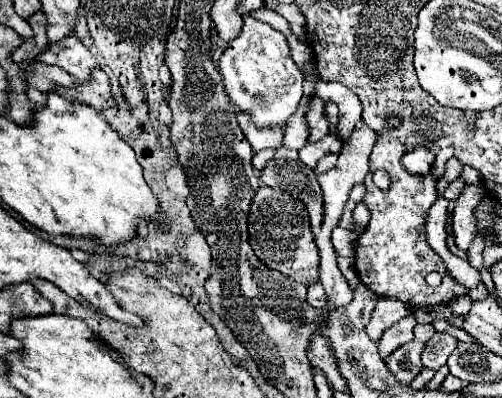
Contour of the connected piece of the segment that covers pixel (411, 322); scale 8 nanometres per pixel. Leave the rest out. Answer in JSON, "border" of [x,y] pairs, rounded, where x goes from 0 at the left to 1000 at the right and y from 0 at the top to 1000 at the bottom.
{"border":[[[815,789],[815,794],[807,794],[795,809],[787,809],[779,824],[771,824],[763,834],[763,844],[759,844],[755,864],[751,864],[755,869],[755,889],[759,889],[763,905],[771,905],[783,879],[791,879],[807,859],[823,854],[823,824],[827,824],[827,814],[831,814],[827,809],[827,794]]]}

